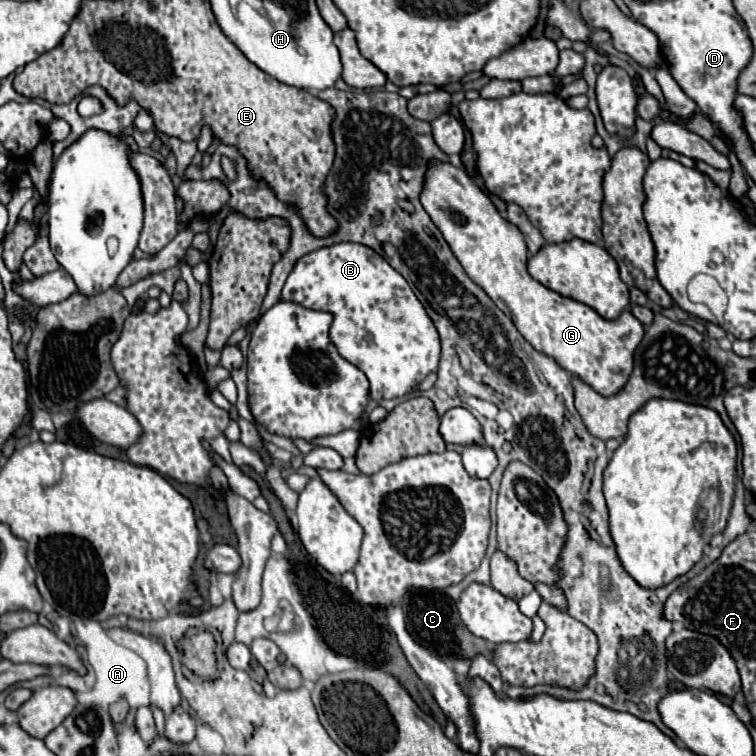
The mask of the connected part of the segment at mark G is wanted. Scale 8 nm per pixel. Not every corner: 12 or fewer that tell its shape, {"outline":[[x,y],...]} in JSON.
{"outline":[[463,168],[419,198],[467,276],[535,350],[603,396],[643,324],[533,280],[523,234]]}

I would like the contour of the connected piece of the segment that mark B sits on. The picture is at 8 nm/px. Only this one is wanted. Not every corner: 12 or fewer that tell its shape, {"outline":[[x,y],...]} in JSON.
{"outline":[[337,242],[299,258],[283,302],[333,314],[329,338],[403,398],[441,342],[407,280]]}

